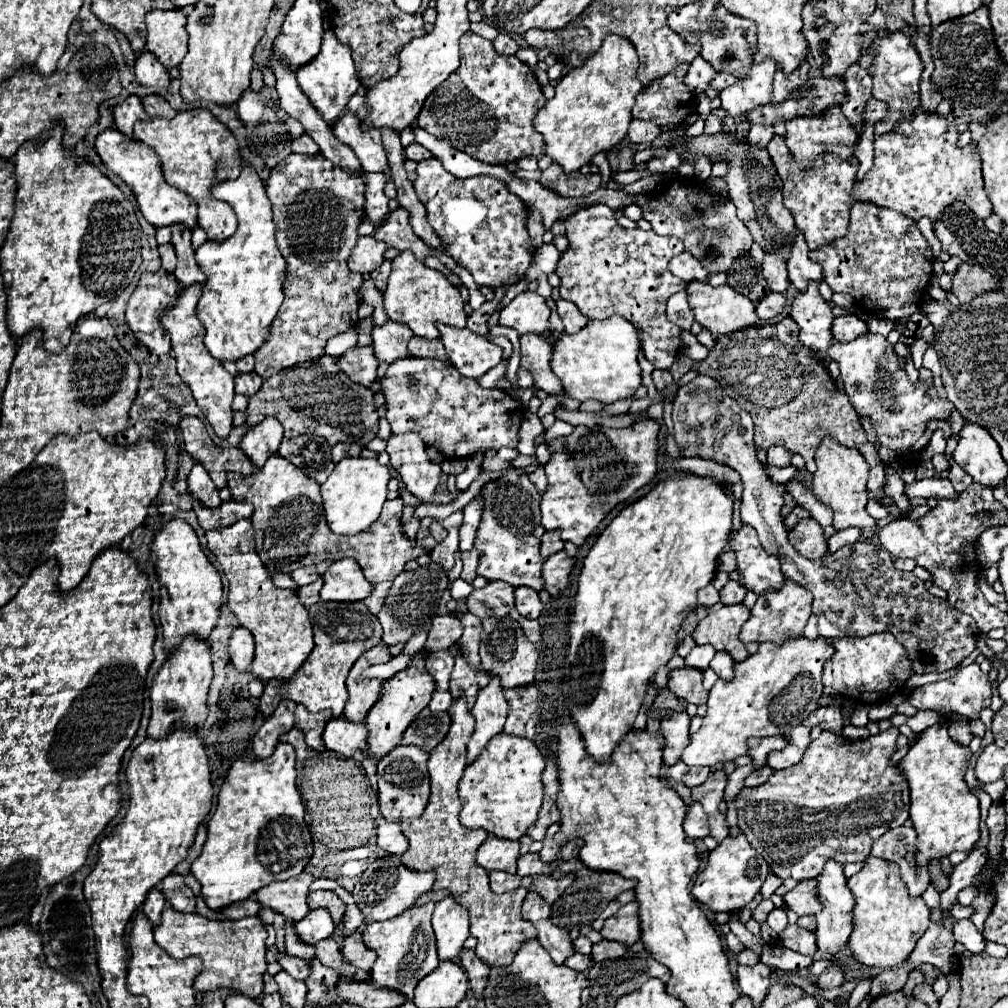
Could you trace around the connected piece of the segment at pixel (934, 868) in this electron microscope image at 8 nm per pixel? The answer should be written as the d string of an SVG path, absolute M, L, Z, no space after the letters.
M931 861L931 863L929 863L929 873L931 873L931 883L933 883L933 887L935 887L939 893L943 893L943 891L949 887L949 877L941 871L939 861Z

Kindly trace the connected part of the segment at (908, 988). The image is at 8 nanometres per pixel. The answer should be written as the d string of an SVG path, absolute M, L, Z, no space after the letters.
M915 969L915 971L909 975L909 979L907 979L905 987L903 987L903 993L905 993L905 995L911 995L913 987L915 987L917 983L923 983L923 981L925 981L925 977L927 977L927 975L925 975L923 971L917 971L917 969Z

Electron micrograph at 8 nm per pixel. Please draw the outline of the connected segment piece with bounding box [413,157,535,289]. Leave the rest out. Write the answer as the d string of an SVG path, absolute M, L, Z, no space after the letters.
M433 157L429 161L419 163L417 179L415 179L413 187L415 187L415 193L421 199L421 203L425 203L427 219L429 219L431 227L435 229L435 233L445 243L445 251L473 275L475 283L479 287L507 289L525 275L525 271L533 259L533 251L535 251L531 245L527 227L525 227L527 207L501 181L497 181L493 177L485 177L485 175L469 177L469 179L453 177L451 173L445 171L441 161Z

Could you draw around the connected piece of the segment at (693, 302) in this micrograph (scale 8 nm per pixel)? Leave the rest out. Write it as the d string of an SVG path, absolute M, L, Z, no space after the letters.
M689 283L685 291L687 291L687 297L689 297L689 305L693 309L695 321L703 329L707 329L713 335L713 339L719 339L723 335L731 337L737 331L743 331L743 329L759 325L759 317L755 313L755 303L749 301L745 295L737 293L735 289L727 287L727 285L711 287L709 283Z

